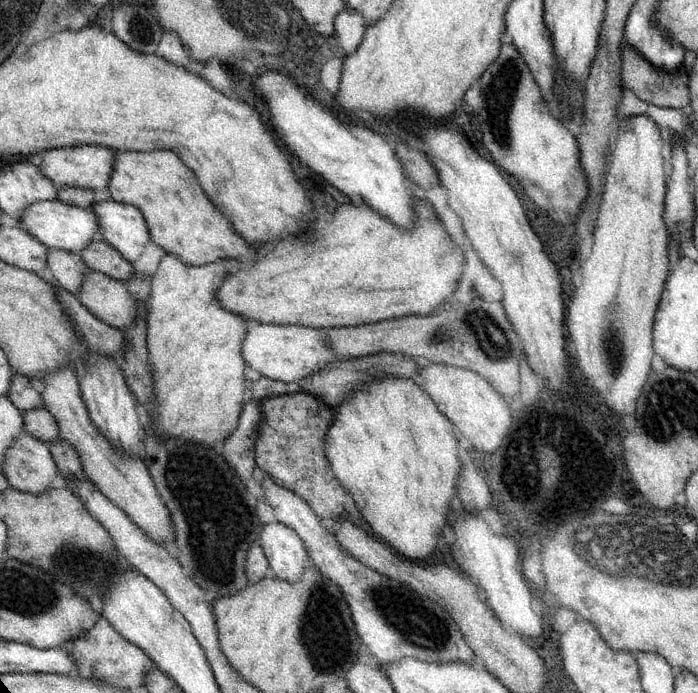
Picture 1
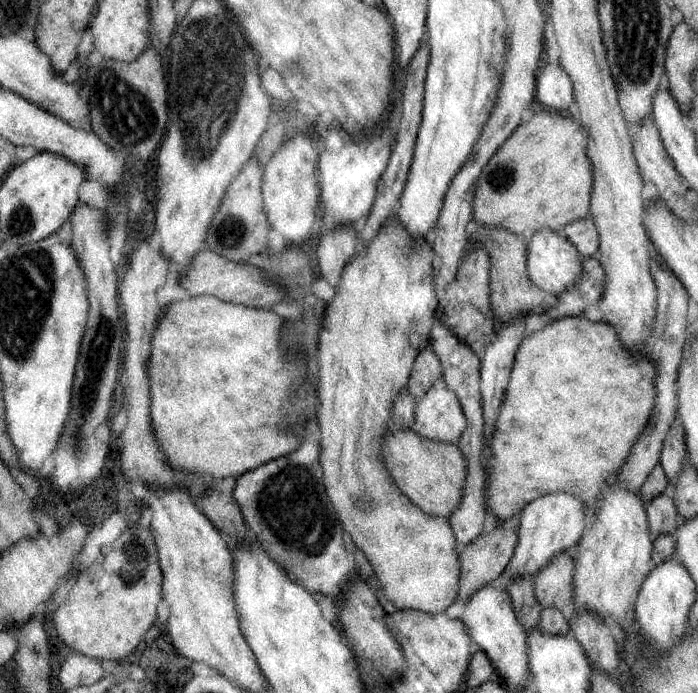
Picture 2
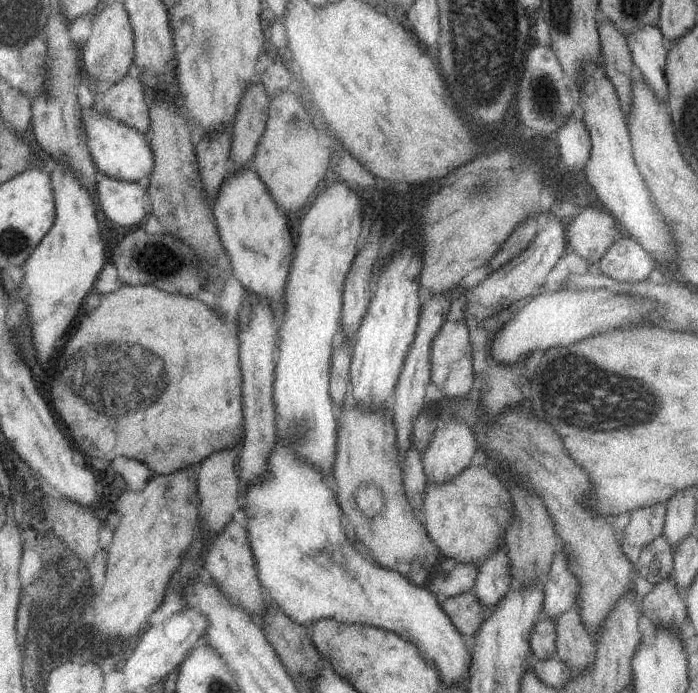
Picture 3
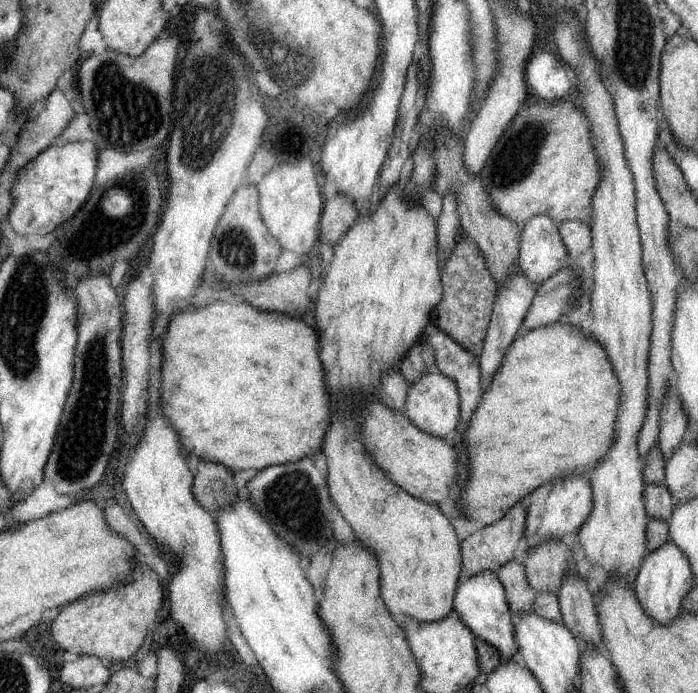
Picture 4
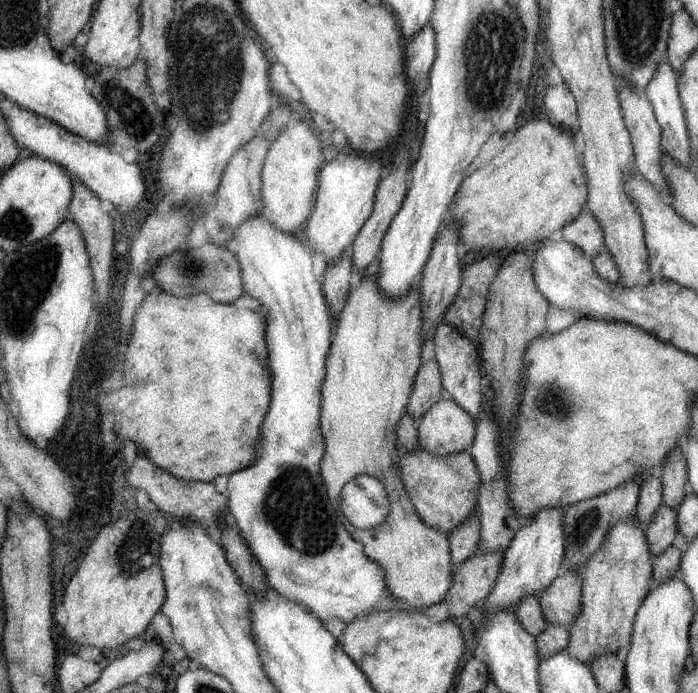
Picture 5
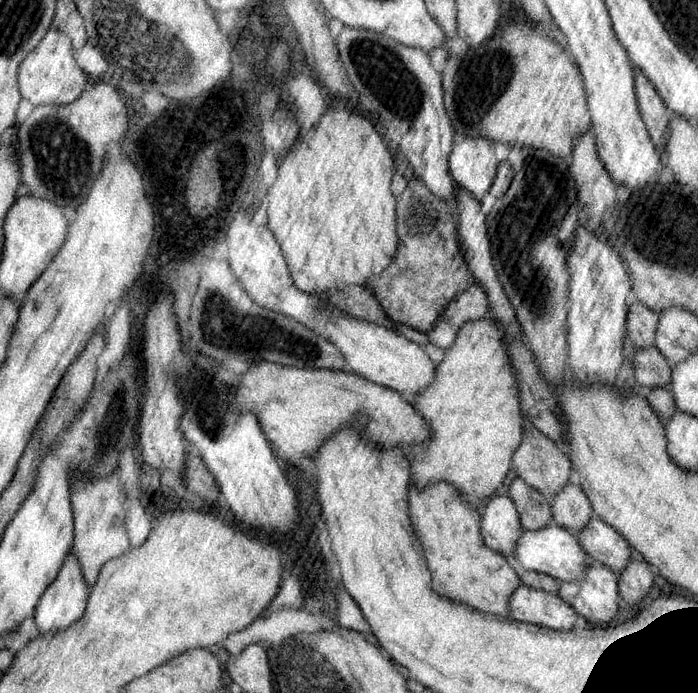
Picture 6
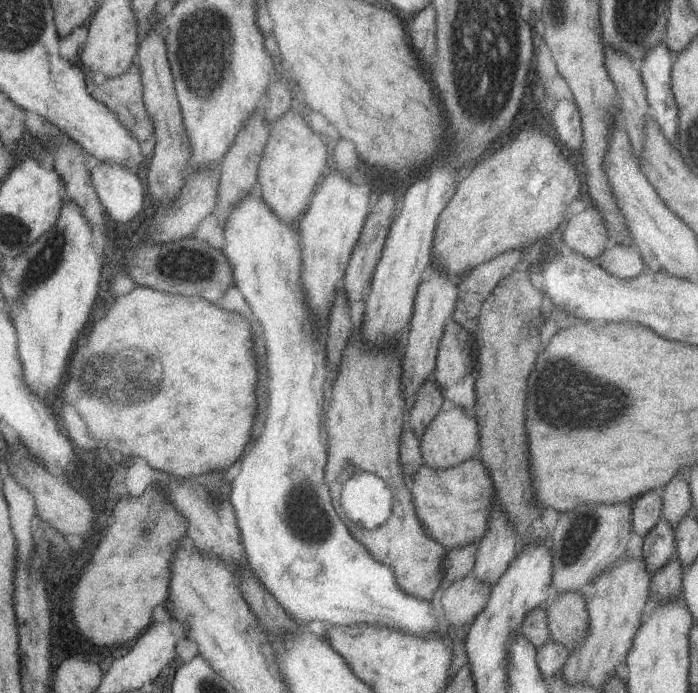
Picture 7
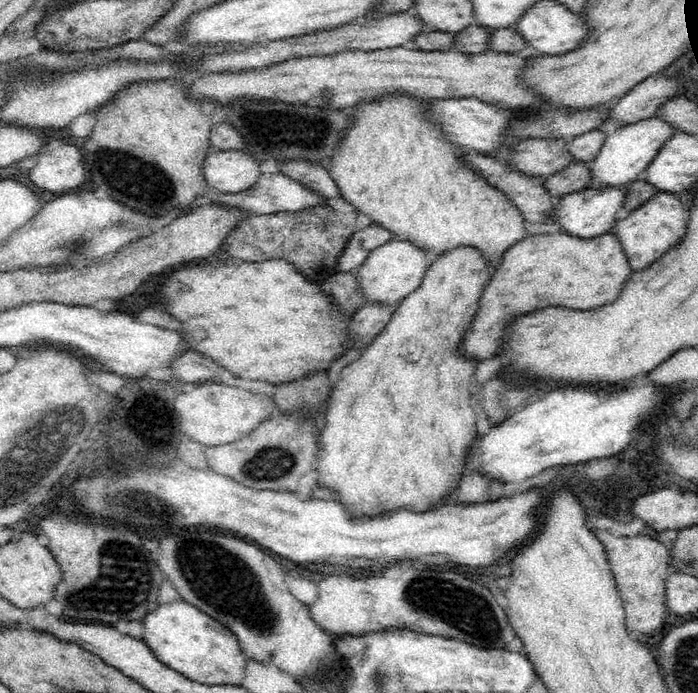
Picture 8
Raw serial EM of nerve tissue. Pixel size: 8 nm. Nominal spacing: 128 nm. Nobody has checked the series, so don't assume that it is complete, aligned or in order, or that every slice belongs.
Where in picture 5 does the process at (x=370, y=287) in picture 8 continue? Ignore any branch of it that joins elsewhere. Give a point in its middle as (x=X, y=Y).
(x=447, y=430)

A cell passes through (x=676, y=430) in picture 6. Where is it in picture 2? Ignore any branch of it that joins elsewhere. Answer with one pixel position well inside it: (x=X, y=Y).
(x=662, y=609)

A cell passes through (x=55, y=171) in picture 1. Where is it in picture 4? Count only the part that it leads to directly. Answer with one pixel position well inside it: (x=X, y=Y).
(x=446, y=652)

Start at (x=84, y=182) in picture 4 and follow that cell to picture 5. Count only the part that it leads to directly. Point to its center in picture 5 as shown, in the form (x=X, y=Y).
(x=35, y=197)

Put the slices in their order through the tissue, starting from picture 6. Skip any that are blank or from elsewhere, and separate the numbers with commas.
6, 1, 8, 4, 2, 5, 7, 3

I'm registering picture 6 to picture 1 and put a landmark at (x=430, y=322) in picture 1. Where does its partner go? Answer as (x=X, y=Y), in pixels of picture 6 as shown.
(x=264, y=341)

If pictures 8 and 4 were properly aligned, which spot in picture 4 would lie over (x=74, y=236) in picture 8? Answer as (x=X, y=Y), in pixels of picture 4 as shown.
(x=471, y=77)

